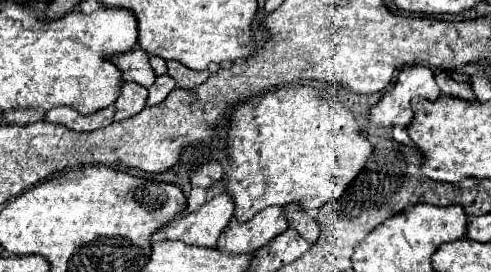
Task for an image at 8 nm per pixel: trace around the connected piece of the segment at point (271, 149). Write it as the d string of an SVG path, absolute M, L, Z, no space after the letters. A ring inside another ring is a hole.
M283 85L275 91L257 95L241 103L231 117L229 131L229 155L231 169L225 173L227 191L235 199L235 217L249 221L259 211L271 205L287 205L299 201L305 209L319 209L325 203L339 199L353 183L373 153L369 137L359 129L355 113L321 93L317 87L307 85Z

